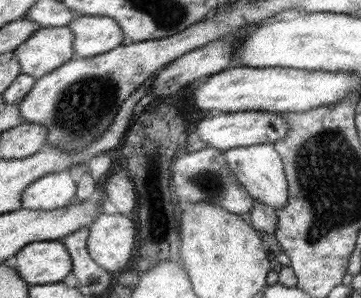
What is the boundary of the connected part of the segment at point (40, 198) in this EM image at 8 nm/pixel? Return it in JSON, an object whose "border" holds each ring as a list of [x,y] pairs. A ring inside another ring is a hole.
{"border":[[[68,170],[51,172],[38,178],[25,188],[22,208],[27,210],[55,210],[72,204],[77,193],[77,183]]]}

